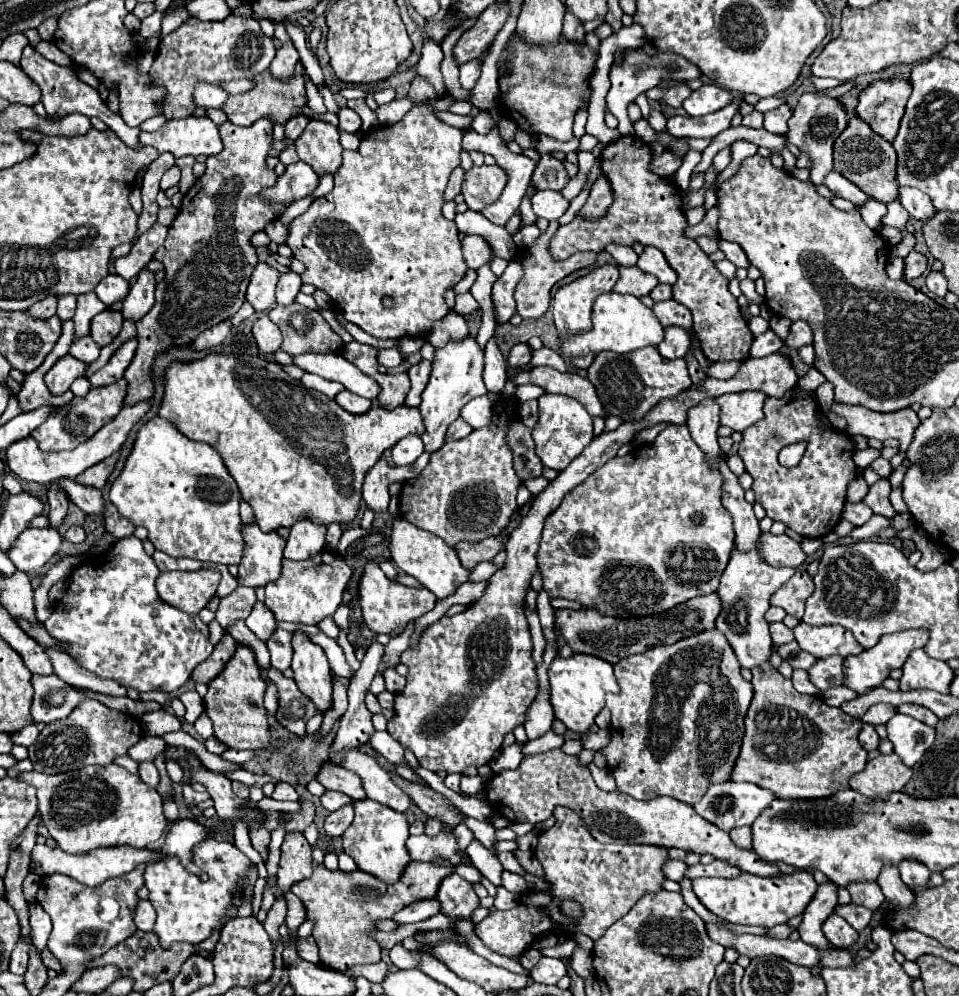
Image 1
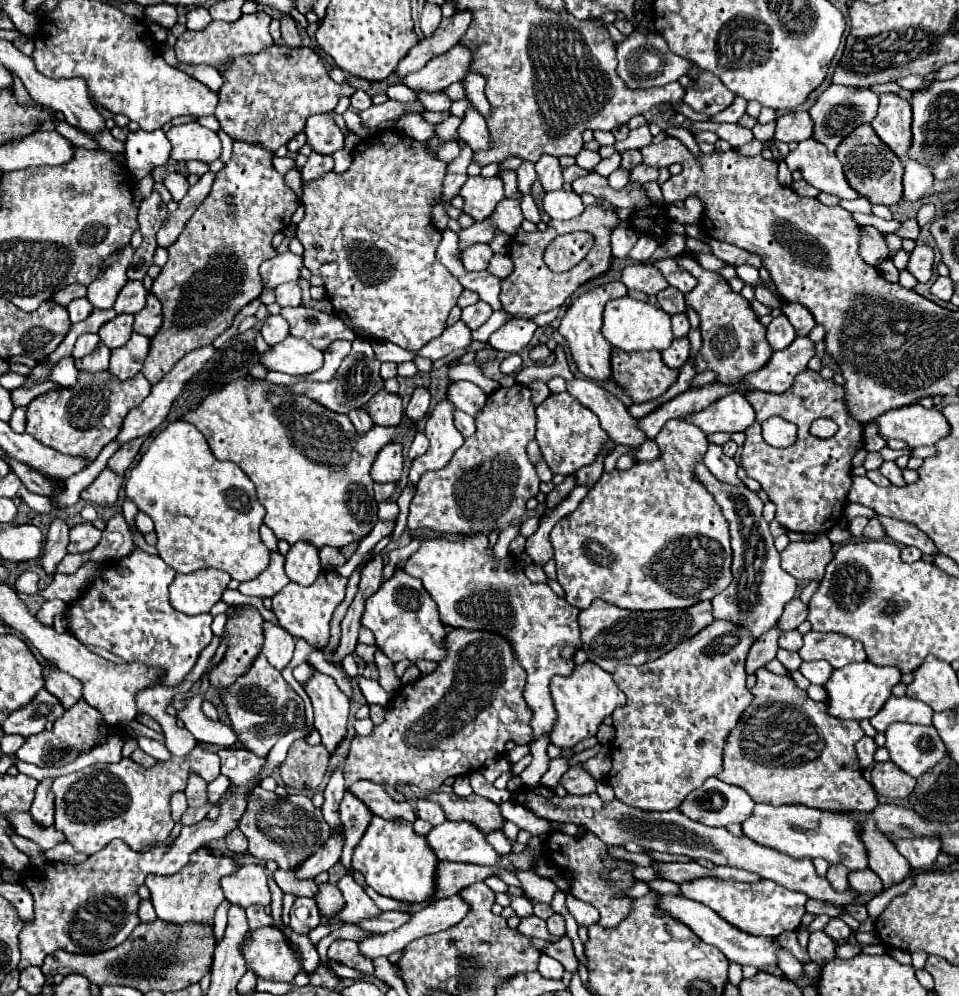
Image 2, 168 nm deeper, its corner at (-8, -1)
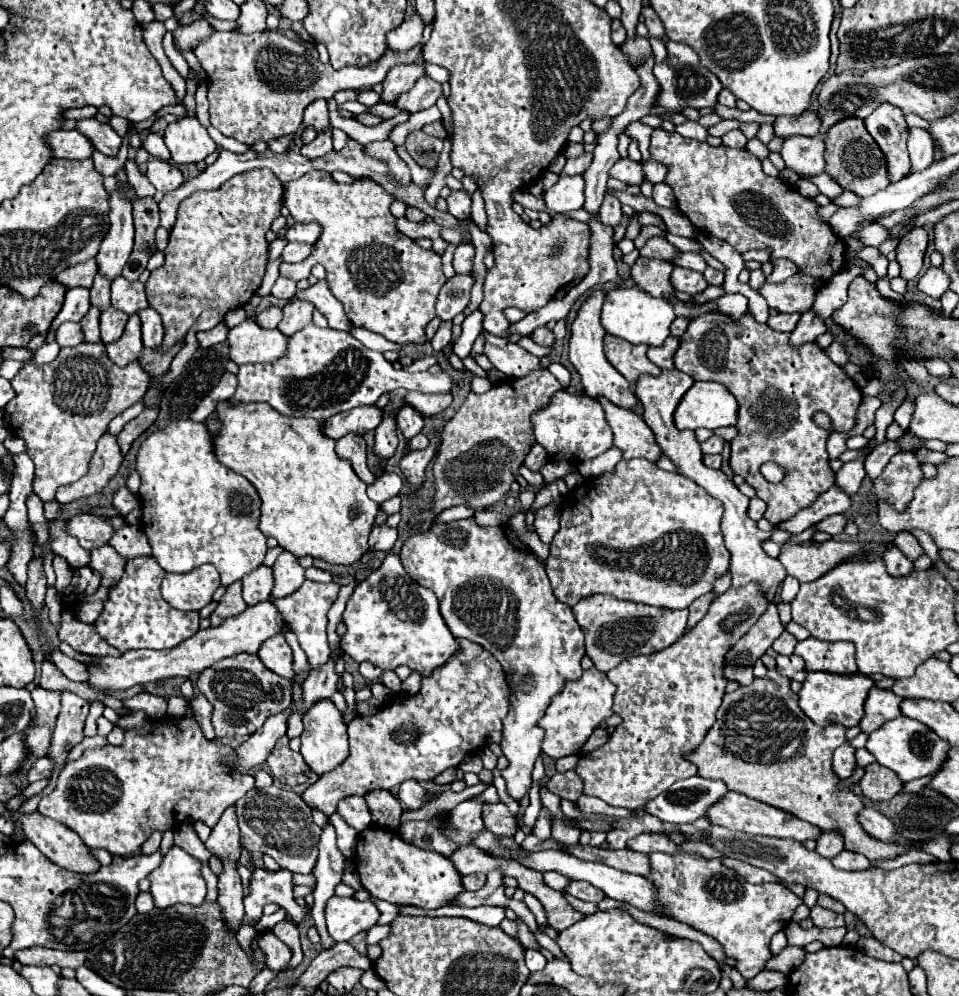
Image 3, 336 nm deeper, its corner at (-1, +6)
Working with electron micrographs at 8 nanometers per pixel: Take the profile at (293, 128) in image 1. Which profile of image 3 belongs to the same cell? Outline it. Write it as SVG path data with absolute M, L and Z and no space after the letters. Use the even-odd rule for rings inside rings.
M293 137L273 139L273 141L267 143L267 147L269 147L269 151L273 151L273 153L287 153L287 151L289 151L289 143L291 143L291 139L293 139Z

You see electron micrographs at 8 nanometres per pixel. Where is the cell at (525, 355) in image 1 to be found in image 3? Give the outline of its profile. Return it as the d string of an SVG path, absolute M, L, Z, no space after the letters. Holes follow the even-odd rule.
M547 327L535 329L531 337L533 337L533 341L535 341L537 345L553 345L553 343L555 343L555 335L553 335L553 331L547 329Z

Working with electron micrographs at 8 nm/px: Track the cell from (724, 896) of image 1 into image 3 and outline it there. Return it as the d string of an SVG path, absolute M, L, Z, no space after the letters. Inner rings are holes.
M677 851L671 855L669 853L651 853L649 865L651 865L651 871L649 871L649 875L645 875L645 879L657 887L655 895L657 895L659 905L675 921L687 923L689 927L719 941L725 955L735 959L735 969L743 975L743 979L751 979L759 971L763 971L763 967L771 959L771 949L769 949L771 937L791 921L793 911L803 903L801 897L793 895L781 883L761 883L761 885L747 883L733 869L725 867L721 863L721 859L705 859L695 853L685 853L685 851Z

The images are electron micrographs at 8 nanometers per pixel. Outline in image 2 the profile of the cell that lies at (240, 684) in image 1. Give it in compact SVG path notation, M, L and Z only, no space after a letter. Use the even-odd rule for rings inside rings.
M244 606L234 618L228 618L224 632L224 636L228 636L228 652L210 674L212 688L226 690L238 676L244 676L252 668L264 642L262 622L264 618L254 606Z

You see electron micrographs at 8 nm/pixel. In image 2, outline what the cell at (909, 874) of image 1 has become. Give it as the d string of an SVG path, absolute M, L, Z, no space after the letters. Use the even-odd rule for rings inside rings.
M918 838L908 842L896 842L896 848L908 860L910 868L918 870L918 868L930 868L936 862L940 844L932 838Z

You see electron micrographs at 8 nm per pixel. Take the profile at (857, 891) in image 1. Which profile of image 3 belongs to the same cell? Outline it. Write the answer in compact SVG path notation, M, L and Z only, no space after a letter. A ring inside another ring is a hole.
M843 849L839 855L835 855L831 859L831 863L837 869L845 869L845 871L859 871L859 869L865 869L865 867L871 865L865 855L859 855L859 853L853 853L853 851L847 851L847 849Z

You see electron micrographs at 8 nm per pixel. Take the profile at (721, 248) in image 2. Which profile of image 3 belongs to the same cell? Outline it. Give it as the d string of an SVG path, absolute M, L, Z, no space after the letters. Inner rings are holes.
M753 249L753 251L747 251L747 253L743 253L743 259L745 261L759 261L759 263L765 263L765 261L769 261L769 257L771 257L771 251L769 249Z

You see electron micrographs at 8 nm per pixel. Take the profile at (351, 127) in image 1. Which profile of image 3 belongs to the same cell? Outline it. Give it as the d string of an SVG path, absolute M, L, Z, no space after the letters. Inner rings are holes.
M423 75L417 79L413 89L409 89L405 95L401 95L397 99L397 107L405 109L409 113L417 113L417 111L423 111L423 109L429 109L431 105L435 105L439 95L441 95L441 83Z

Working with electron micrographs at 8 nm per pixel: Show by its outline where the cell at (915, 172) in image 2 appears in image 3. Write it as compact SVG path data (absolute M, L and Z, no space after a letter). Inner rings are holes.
M909 127L907 147L909 147L909 155L911 155L911 165L913 165L911 173L917 173L917 171L923 171L925 167L929 167L929 163L933 161L933 139L927 133L927 129Z

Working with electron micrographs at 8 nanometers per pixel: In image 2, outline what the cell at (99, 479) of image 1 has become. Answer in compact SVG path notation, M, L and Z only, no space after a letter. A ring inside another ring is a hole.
M136 438L136 440L128 442L128 446L122 446L122 448L108 460L108 470L112 470L114 474L120 474L120 476L122 476L122 474L130 468L132 460L136 458L136 454L140 452L140 446L142 446L144 440L146 440L146 438Z

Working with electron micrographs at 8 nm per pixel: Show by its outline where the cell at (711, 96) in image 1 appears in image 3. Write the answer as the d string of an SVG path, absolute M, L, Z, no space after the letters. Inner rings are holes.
M667 41L667 59L663 63L655 63L653 67L653 75L659 81L659 95L651 107L651 115L661 115L667 111L675 111L681 113L685 107L695 107L695 109L703 109L703 107L713 107L717 103L717 95L723 89L721 81L699 63L697 53L685 45L685 43L675 43L675 41Z

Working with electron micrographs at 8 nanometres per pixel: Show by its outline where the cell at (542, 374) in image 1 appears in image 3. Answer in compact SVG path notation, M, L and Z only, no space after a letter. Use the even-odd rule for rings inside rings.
M599 399L599 403L603 403L607 423L615 433L615 447L623 451L623 459L643 457L651 463L657 463L657 459L663 455L663 449L655 443L649 425L635 411L625 411L607 399Z

